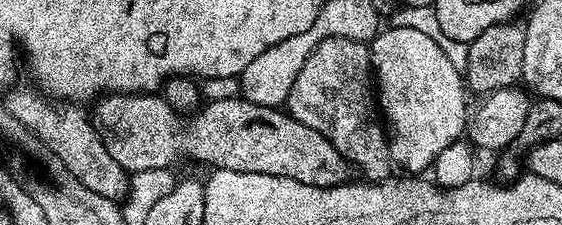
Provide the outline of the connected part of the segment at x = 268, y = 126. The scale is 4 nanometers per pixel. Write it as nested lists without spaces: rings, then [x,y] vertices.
[[[157,92],[106,94],[96,99],[91,121],[103,148],[126,174],[165,170],[186,158],[213,170],[255,172],[307,184],[311,188],[343,186],[350,181],[351,167],[345,157],[315,128],[307,128],[284,109],[251,104],[243,97],[206,101],[188,116],[173,108]]]

